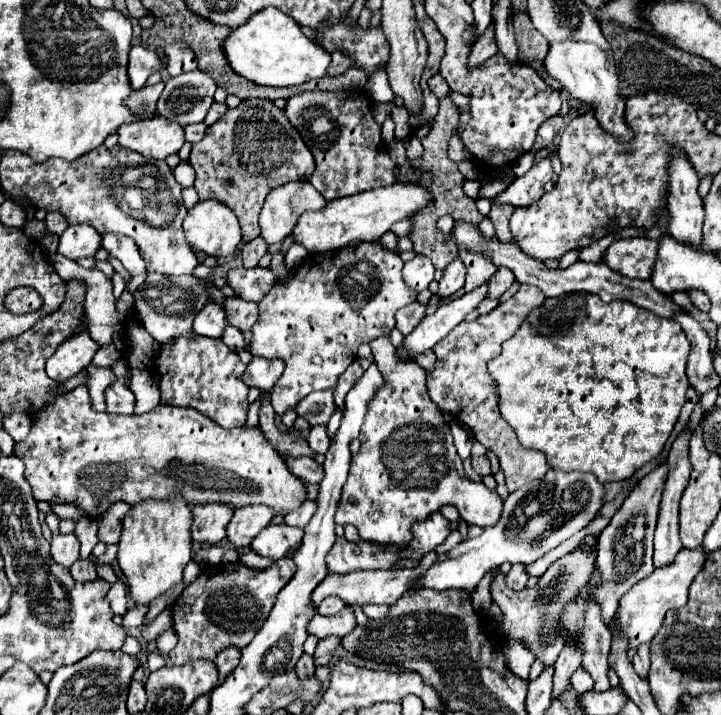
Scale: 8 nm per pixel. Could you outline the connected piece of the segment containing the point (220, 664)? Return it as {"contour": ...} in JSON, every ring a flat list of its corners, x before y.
{"contour":[[226,648,216,656,214,664,218,668,218,684,222,684,222,680,226,680,226,676,238,666,238,656,240,656,238,648]]}

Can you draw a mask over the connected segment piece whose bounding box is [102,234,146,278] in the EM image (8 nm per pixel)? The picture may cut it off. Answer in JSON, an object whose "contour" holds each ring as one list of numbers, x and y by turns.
{"contour":[[104,234,102,244,104,244,104,248,106,248,106,252,110,256,114,256,114,258,118,258,122,262,122,266,128,270,128,274,132,278,146,272,146,266,144,266,144,260,142,260,140,252,138,252,138,246,128,236]]}

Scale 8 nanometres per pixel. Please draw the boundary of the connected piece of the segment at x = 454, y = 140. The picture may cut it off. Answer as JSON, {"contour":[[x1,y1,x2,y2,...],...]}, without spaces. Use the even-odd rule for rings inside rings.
{"contour":[[461,123,457,125,454,134,450,138,449,148,447,152,449,159,452,160,456,164,458,164,459,162,465,159,464,144,459,138,459,134,458,134,458,129,460,126,461,126]]}

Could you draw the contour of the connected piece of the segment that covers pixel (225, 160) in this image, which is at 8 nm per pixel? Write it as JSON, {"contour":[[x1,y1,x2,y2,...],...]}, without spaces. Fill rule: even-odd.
{"contour":[[250,98,246,102,240,102,238,108,228,110,214,126,210,126,206,136,198,144,192,146,190,164,196,170,194,188,200,200,216,198,224,202,228,208,232,208,232,212,236,212,240,226,242,226,242,242,250,242,260,234,258,214,264,204,264,198,268,196,272,188,278,188,294,180,304,180,304,178,308,180,314,172,312,152,300,138,298,130,292,128,284,110,276,108,272,100,260,100,260,98]]}

